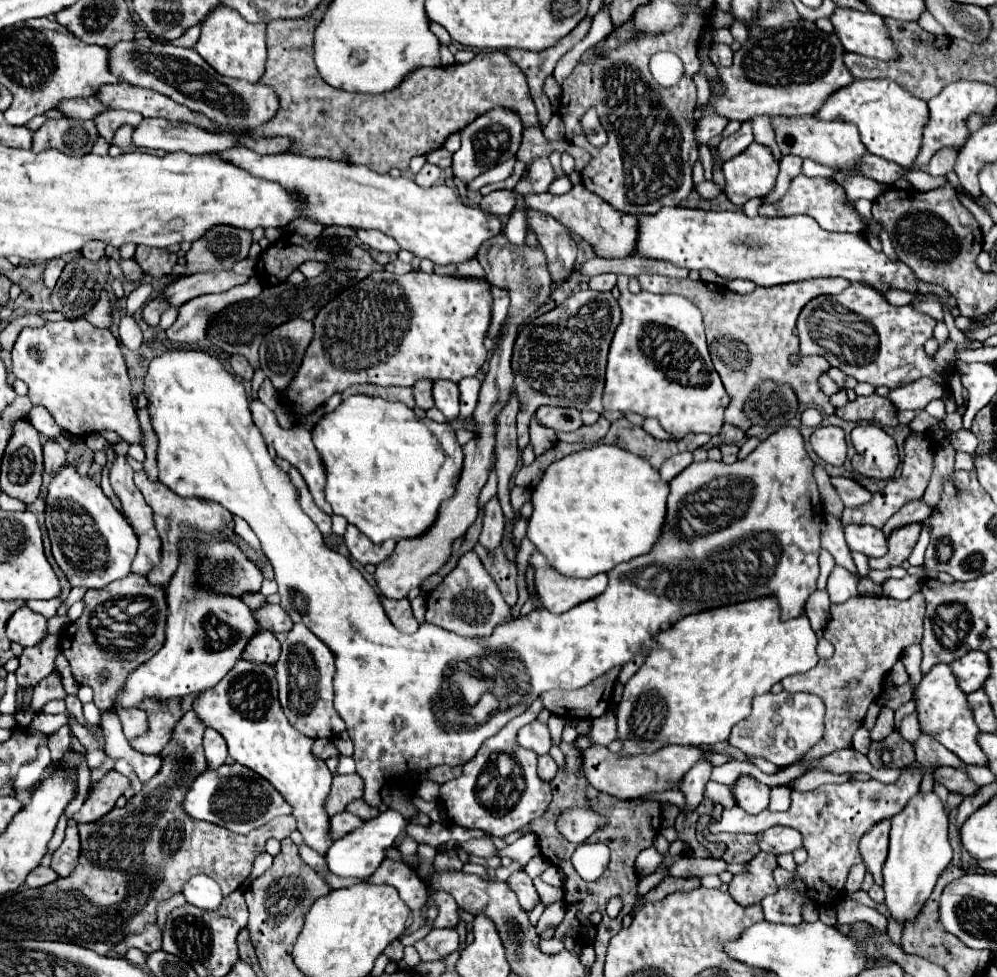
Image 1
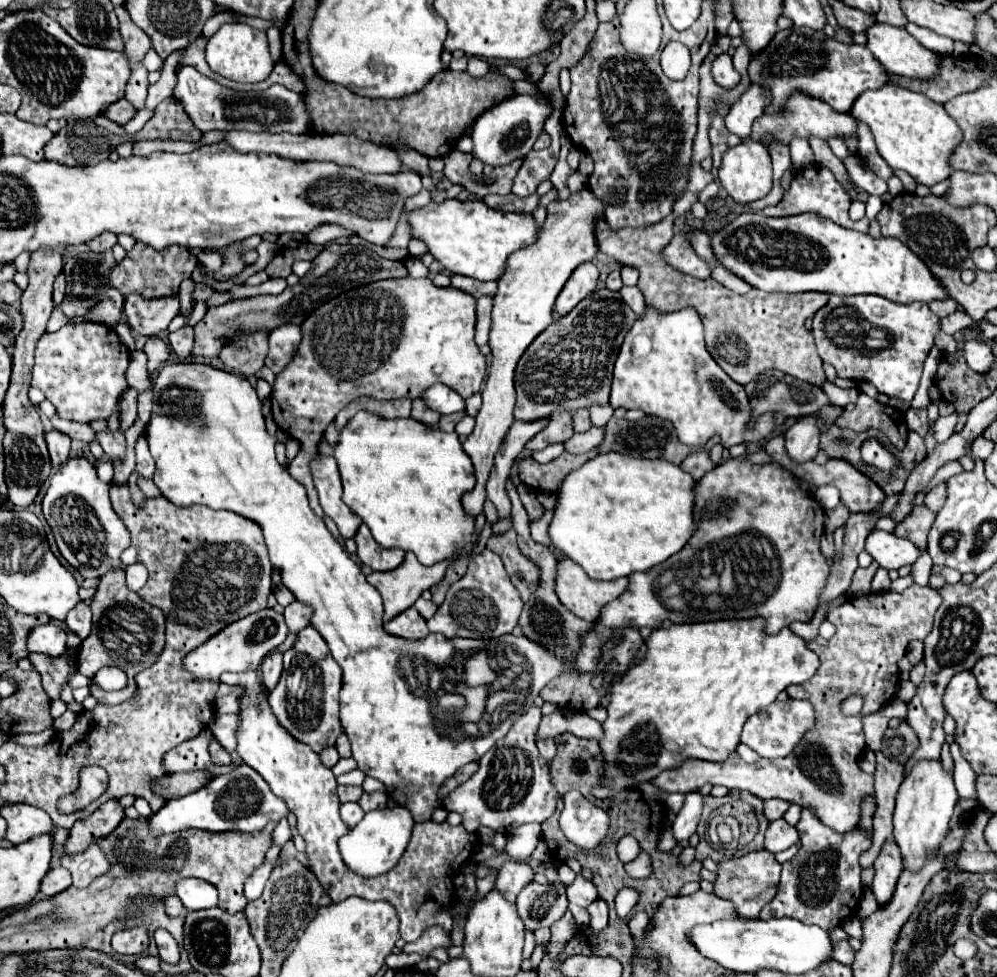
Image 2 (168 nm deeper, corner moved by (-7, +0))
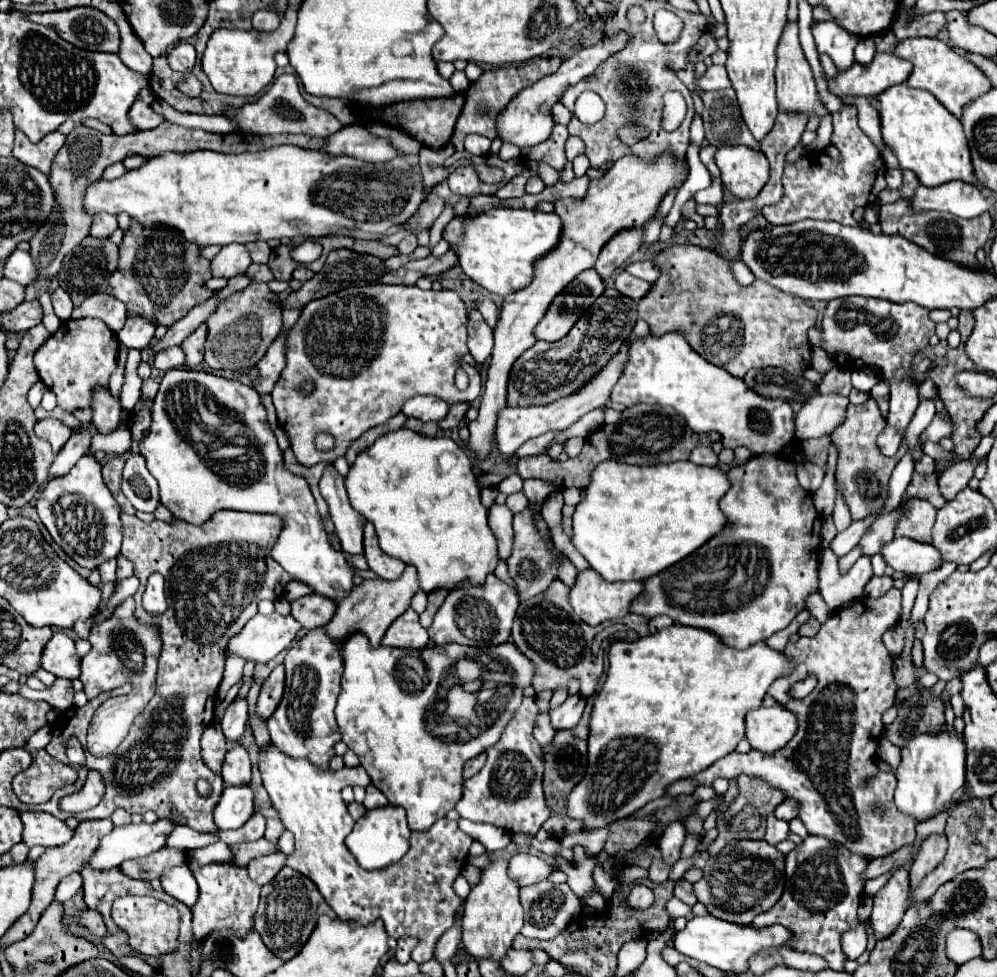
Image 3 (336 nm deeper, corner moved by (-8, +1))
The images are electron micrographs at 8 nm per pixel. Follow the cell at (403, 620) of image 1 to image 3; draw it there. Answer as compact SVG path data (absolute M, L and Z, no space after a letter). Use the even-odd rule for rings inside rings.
M408 608L402 616L398 616L382 638L382 646L390 648L426 648L428 632L420 626L418 614Z

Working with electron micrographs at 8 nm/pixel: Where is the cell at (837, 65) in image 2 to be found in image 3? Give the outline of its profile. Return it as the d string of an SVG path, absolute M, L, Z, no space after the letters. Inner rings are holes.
M876 54L870 64L854 64L846 72L838 72L834 80L828 80L828 88L836 96L866 96L874 98L890 86L906 82L912 66L908 60L900 60L892 54Z

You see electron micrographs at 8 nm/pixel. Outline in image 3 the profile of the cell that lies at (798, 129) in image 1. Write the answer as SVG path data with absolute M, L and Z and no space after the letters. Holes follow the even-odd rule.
M788 22L784 26L784 32L782 32L778 48L776 48L776 58L778 58L778 64L776 64L775 68L778 108L784 110L784 112L806 112L808 116L818 114L820 118L828 116L828 110L818 100L812 70L810 70L810 66L808 66L808 62L804 58L800 42L798 42L798 22Z

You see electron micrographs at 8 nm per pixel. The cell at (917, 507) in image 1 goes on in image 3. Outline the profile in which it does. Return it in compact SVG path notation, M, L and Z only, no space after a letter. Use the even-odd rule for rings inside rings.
M980 458L978 460L962 460L962 462L956 462L952 466L948 466L942 474L940 474L940 492L946 500L954 500L954 496L964 490L970 482L970 478L974 476L974 468L980 464Z

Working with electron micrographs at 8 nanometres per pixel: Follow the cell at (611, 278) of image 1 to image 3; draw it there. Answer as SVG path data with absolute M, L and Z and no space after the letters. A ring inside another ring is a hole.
M620 272L614 284L616 284L616 290L620 290L620 292L626 294L626 296L630 296L632 300L644 298L644 296L650 292L650 286L652 286L652 284L640 280L640 278L630 276L628 272Z

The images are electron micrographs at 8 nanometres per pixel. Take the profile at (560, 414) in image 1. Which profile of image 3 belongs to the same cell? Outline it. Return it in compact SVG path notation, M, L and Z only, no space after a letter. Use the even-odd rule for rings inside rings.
M546 432L546 434L542 434L542 436L538 436L538 438L532 438L532 440L528 440L526 444L522 444L522 446L518 448L516 456L518 456L518 458L524 458L524 456L540 454L540 452L552 442L552 438L554 438L554 432Z

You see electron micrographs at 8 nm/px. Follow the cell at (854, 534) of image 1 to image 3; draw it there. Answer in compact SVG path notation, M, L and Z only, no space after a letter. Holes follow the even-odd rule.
M894 538L890 544L886 544L886 548L882 548L882 556L886 564L892 566L896 572L916 576L932 572L944 562L940 550L932 544L922 544L906 538Z

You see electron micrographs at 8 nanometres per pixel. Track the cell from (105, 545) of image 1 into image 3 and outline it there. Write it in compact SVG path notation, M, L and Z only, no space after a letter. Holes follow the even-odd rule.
M84 454L66 476L50 480L36 500L36 512L54 542L80 566L94 570L102 562L120 554L122 510L106 488L102 480L102 466L94 460L94 456Z

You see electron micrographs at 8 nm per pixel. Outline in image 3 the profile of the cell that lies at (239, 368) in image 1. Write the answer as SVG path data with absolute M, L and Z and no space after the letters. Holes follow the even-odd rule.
M252 282L248 288L224 298L206 320L208 338L204 362L214 370L248 370L258 364L282 330L282 304L268 284Z

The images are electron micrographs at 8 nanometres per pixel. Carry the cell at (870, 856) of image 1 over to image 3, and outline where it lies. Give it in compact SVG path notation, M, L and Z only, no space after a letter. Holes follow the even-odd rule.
M904 868L892 870L892 878L888 884L874 896L874 910L872 910L872 930L874 938L882 940L890 936L904 912L908 910L910 900L910 878Z

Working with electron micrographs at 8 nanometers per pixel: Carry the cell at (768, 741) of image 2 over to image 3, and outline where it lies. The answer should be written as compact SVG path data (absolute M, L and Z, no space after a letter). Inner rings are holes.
M754 708L746 714L746 738L754 750L774 752L782 748L796 732L798 720L784 708Z

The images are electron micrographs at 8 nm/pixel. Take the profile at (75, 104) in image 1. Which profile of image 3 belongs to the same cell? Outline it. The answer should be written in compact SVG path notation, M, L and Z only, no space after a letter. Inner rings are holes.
M140 98L136 99L136 102L132 104L130 108L130 118L134 120L134 124L138 124L140 130L150 130L150 128L156 128L164 122L164 116L162 114L156 114L146 102L142 102Z

